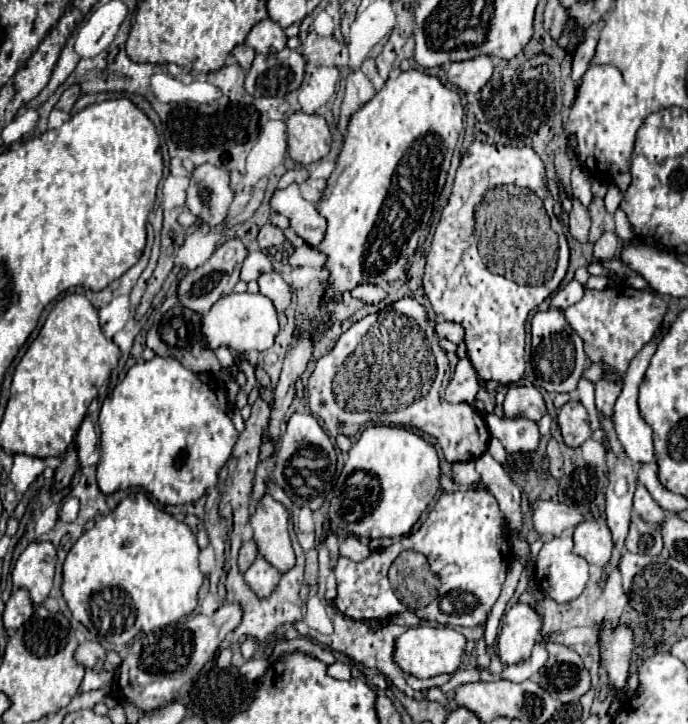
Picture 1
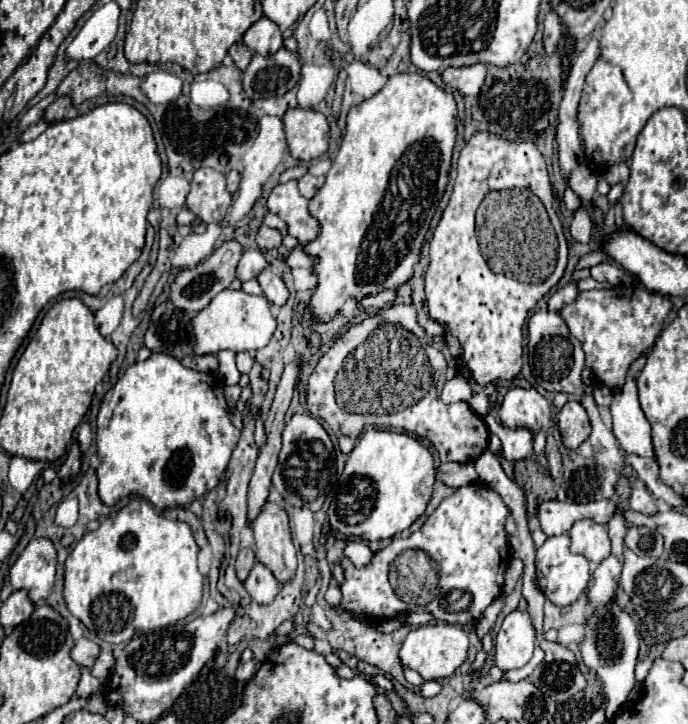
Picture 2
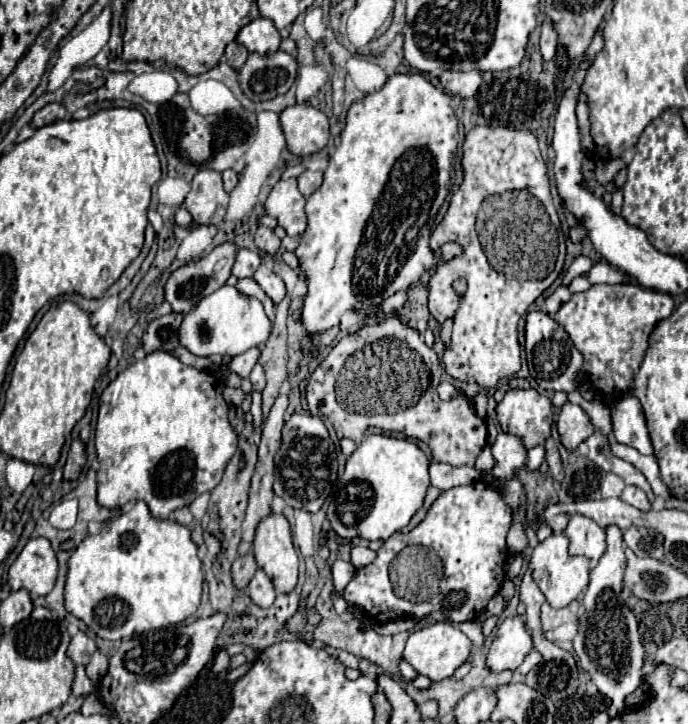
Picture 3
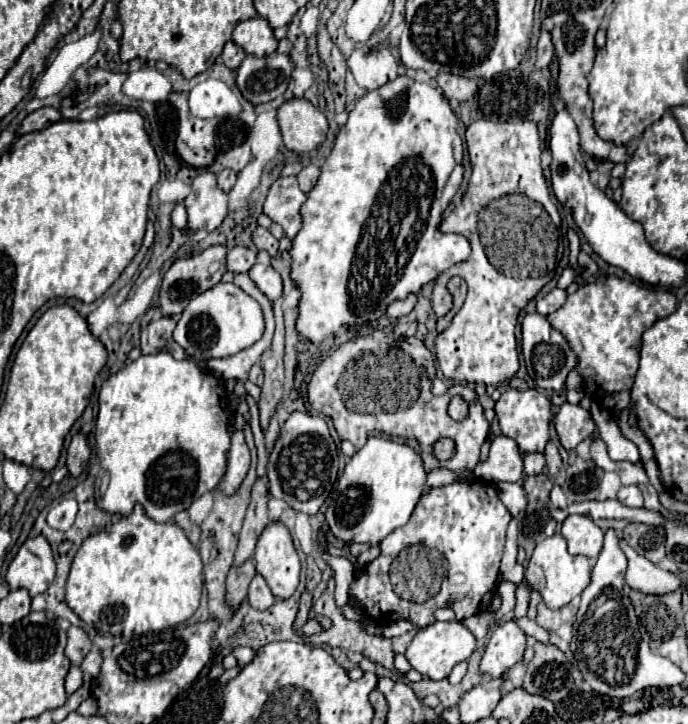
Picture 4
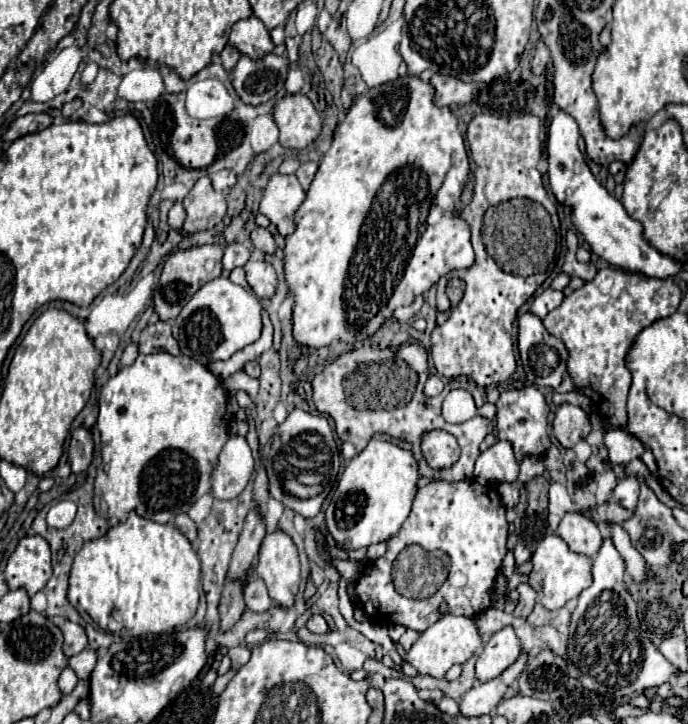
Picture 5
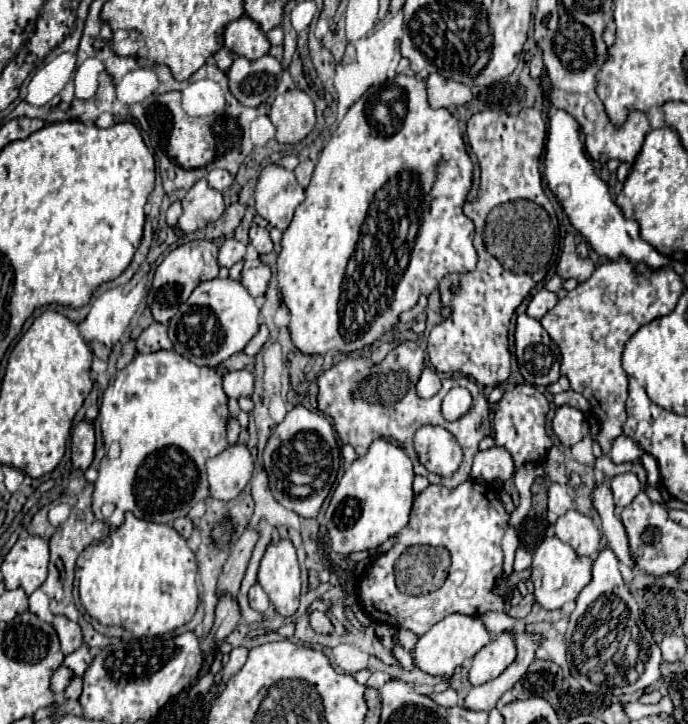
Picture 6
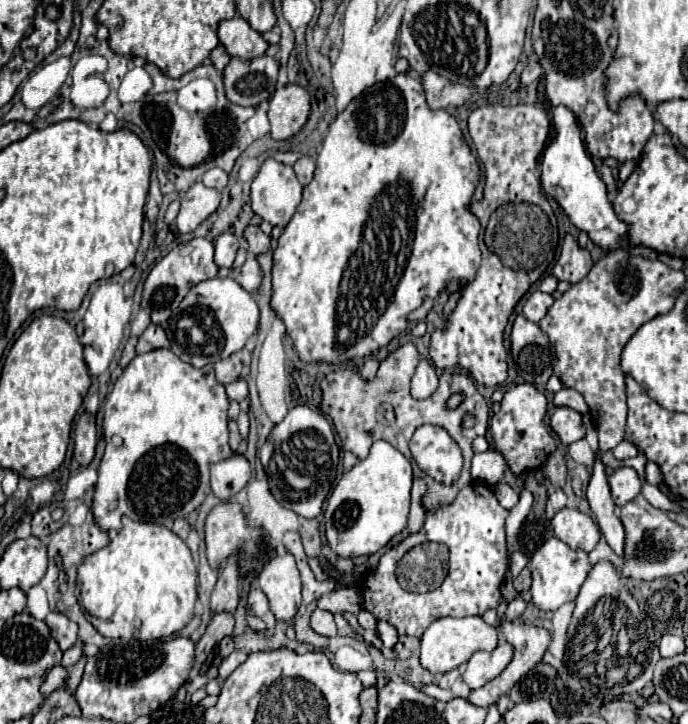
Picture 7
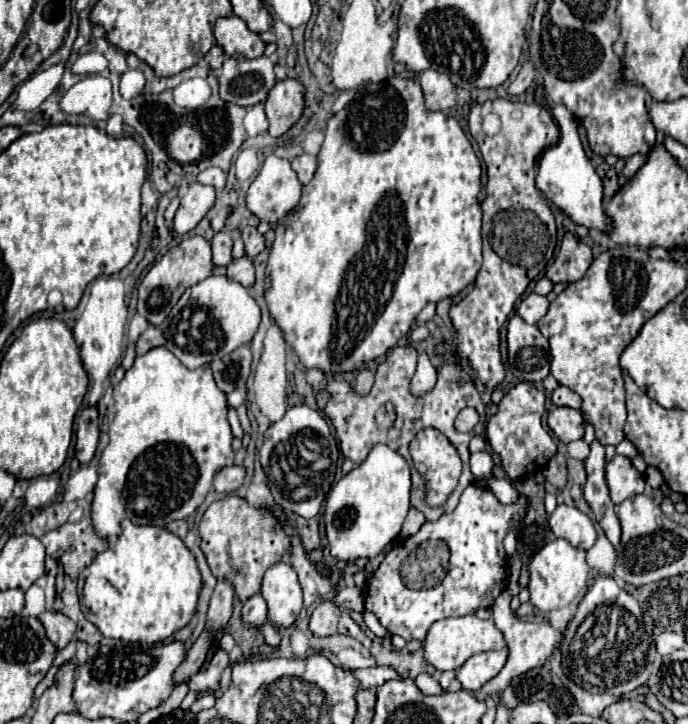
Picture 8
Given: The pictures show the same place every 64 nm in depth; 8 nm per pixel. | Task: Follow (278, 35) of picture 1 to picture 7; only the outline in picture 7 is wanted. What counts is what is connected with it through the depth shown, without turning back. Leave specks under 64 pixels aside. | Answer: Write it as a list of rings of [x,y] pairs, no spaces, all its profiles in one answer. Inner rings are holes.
[[[240,16],[222,20],[218,24],[218,38],[230,56],[236,56],[242,60],[258,58],[268,48],[268,42],[262,38],[262,34],[252,30],[250,24]]]

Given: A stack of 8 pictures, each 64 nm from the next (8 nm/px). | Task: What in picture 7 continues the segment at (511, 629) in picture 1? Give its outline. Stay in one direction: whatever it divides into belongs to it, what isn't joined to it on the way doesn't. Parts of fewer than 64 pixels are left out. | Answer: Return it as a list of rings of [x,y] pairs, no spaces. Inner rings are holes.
[[[500,640],[498,648],[492,652],[476,652],[462,672],[462,680],[470,686],[470,690],[476,690],[496,678],[506,666],[508,660],[512,660],[512,646],[506,640]]]

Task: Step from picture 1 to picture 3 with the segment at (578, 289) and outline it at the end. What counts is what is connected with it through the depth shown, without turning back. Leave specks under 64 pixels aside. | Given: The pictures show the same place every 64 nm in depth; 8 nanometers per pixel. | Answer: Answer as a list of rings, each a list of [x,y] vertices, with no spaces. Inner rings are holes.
[[[558,286],[546,300],[544,300],[544,304],[542,304],[542,312],[546,312],[546,314],[556,314],[558,310],[560,310],[560,306],[564,304],[564,302],[568,302],[570,300],[570,296],[572,296],[572,292],[566,288],[566,286]]]

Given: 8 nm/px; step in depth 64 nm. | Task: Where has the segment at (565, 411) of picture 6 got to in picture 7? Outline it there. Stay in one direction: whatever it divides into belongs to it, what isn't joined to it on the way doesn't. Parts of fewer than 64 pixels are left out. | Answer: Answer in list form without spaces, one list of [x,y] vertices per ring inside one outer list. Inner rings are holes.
[[[556,408],[554,414],[550,416],[550,428],[556,432],[560,442],[566,446],[584,438],[584,432],[586,432],[580,412],[572,408]]]

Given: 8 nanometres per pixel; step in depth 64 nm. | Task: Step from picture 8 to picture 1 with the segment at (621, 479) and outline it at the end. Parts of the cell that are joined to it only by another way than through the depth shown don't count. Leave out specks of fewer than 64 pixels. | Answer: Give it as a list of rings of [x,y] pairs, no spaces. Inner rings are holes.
[[[638,484],[636,488],[632,508],[638,516],[642,516],[650,524],[660,524],[660,520],[664,520],[664,510],[656,504],[656,500],[650,496],[650,492],[642,484]]]

